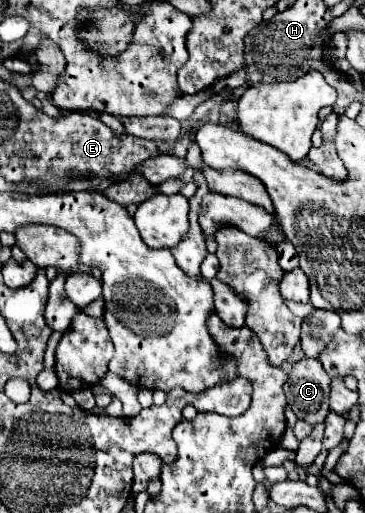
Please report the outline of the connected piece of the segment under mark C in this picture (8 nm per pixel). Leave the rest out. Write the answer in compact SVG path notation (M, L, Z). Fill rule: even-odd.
M317 358L299 360L285 384L285 396L299 420L319 424L329 412L329 382Z

